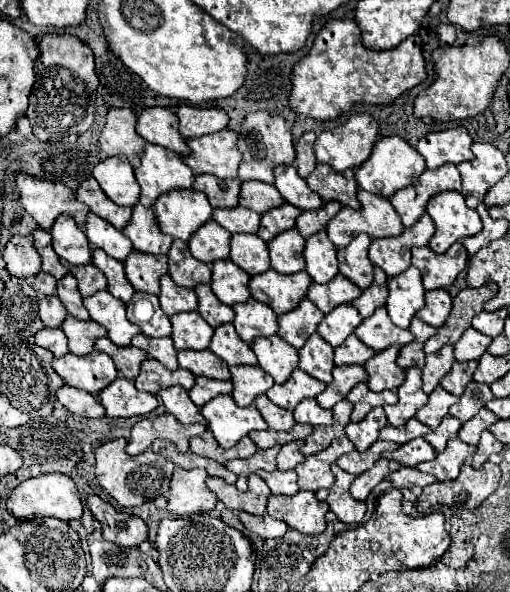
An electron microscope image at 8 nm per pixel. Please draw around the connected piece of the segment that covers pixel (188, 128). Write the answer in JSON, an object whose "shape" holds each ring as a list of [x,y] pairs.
{"shape":[[[184,103],[178,107],[176,115],[180,119],[180,133],[184,139],[216,133],[226,129],[228,125],[228,115],[216,107],[202,109],[202,107],[192,107]]]}

